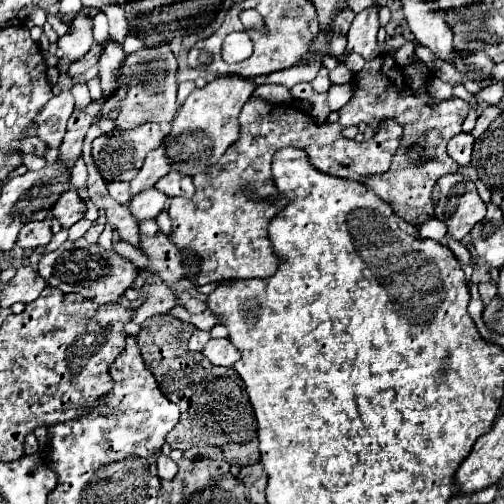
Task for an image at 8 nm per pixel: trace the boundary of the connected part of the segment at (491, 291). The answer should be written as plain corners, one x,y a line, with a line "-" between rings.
480,283
478,289
480,289
482,303
484,303
484,307
486,307
486,305
496,297
496,285
494,285
494,283

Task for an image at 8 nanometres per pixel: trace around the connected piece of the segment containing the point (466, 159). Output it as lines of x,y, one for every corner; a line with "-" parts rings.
458,133
448,143
448,155
458,165
468,165
470,163
470,155
472,155
472,145
474,145
472,133

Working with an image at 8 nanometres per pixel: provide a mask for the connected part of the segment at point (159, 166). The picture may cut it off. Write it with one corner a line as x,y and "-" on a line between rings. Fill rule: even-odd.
164,147
154,149
152,153
148,153
148,157
144,159
142,169
138,171
136,179
130,181
130,195
138,195
150,187
154,187
154,183
164,177
170,171
168,167
168,159
164,155

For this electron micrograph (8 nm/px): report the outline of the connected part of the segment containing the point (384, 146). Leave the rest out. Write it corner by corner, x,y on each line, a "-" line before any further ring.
248,99
240,111
240,137
226,149
222,159
204,173
194,175
196,193
190,199
174,197
168,215
172,219
172,241
178,249
196,253
202,261
198,283
220,279
270,277
278,269
278,257
268,241
268,221
286,205
272,183
272,155
284,147
304,149
310,163
328,175
362,181
366,175
384,173
402,139
402,125
384,119
370,141
354,141
342,135
340,123
322,125
292,105
272,105

